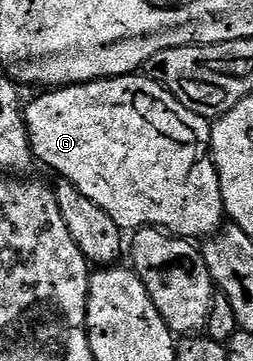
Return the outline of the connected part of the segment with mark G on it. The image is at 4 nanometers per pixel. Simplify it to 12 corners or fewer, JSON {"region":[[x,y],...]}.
{"region":[[135,72],[24,106],[35,159],[124,232],[227,213],[211,123]]}

